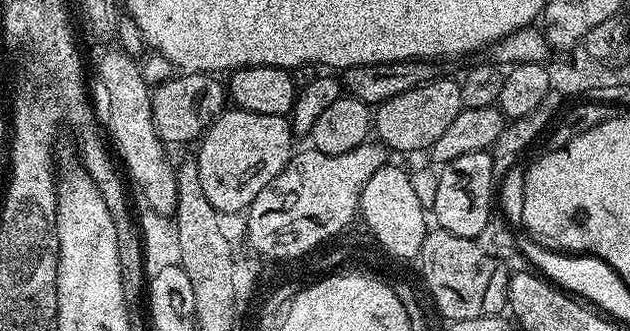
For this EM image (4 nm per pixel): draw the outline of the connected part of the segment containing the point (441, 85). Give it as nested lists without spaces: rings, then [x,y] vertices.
[[[437,76],[432,82],[409,88],[409,92],[401,92],[401,96],[393,96],[393,100],[385,100],[379,105],[373,114],[373,130],[376,135],[379,133],[378,141],[388,151],[400,150],[403,154],[411,154],[414,150],[427,152],[464,108],[459,82]]]

